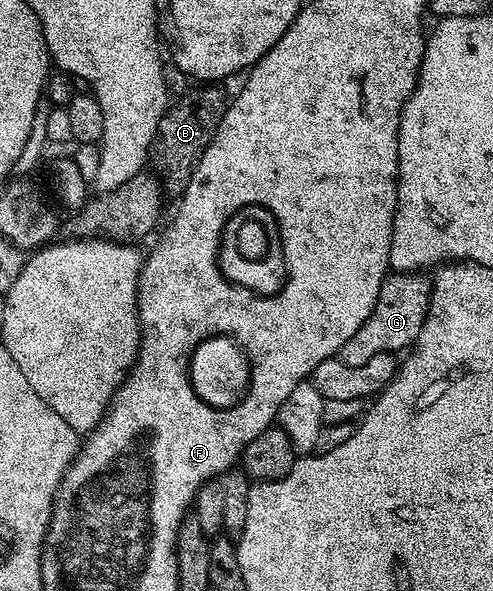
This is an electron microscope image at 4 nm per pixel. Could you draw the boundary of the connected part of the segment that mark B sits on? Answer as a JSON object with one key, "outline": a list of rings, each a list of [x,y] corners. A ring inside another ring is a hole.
{"outline":[[[198,85],[195,91],[187,93],[183,99],[178,99],[167,106],[164,117],[156,129],[156,138],[152,148],[152,167],[160,173],[162,189],[167,196],[181,196],[186,190],[188,181],[200,165],[200,157],[204,157],[204,149],[212,141],[216,129],[222,120],[222,114],[228,106],[228,95],[221,91],[218,85]]]}

